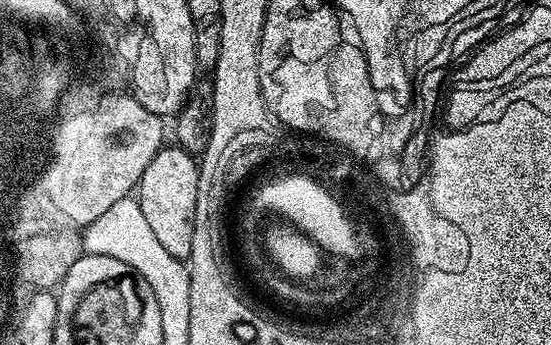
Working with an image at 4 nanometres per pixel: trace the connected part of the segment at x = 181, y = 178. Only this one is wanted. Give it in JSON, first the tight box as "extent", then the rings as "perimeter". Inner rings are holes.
{"extent":[135,144,199,260],"perimeter":[[[176,144],[162,145],[151,164],[143,172],[135,197],[143,208],[143,217],[163,248],[171,256],[187,260],[191,256],[191,240],[195,240],[195,188],[199,188],[198,159]]]}

